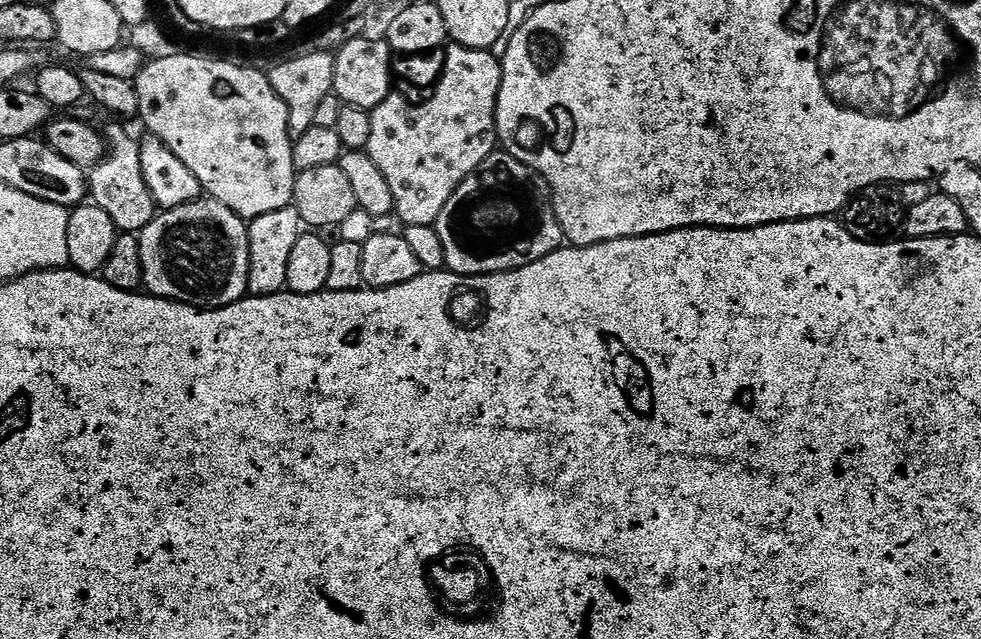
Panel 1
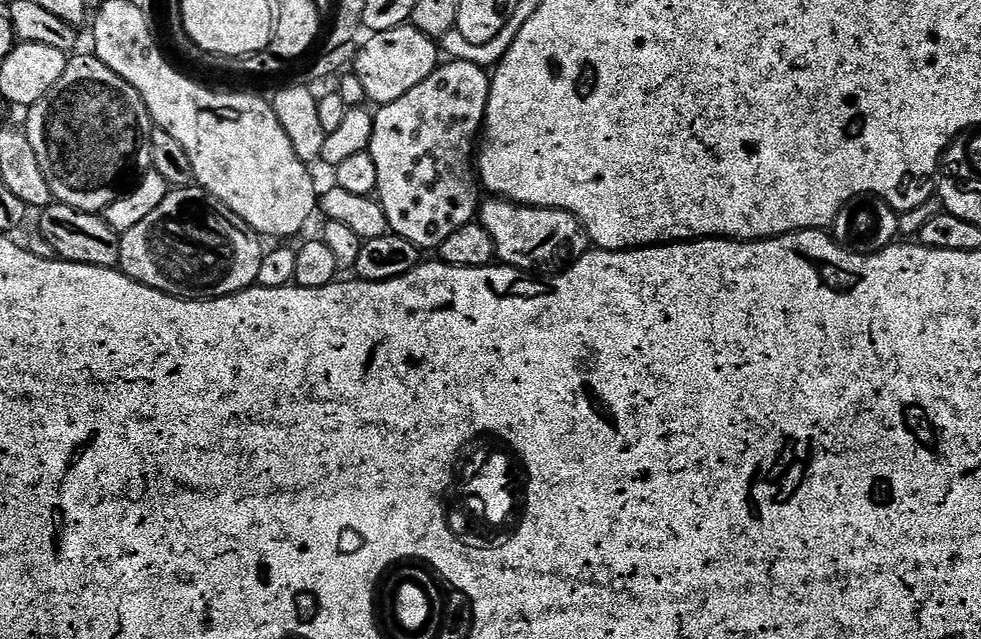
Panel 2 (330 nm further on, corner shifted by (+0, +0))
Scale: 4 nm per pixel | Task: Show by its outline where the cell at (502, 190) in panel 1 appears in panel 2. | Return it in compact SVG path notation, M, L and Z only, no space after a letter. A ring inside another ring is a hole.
M488 198L478 209L478 223L490 230L490 238L494 238L496 260L510 268L528 270L531 264L564 266L580 259L590 248L588 233L580 219L573 212L557 208L531 208L513 200Z

